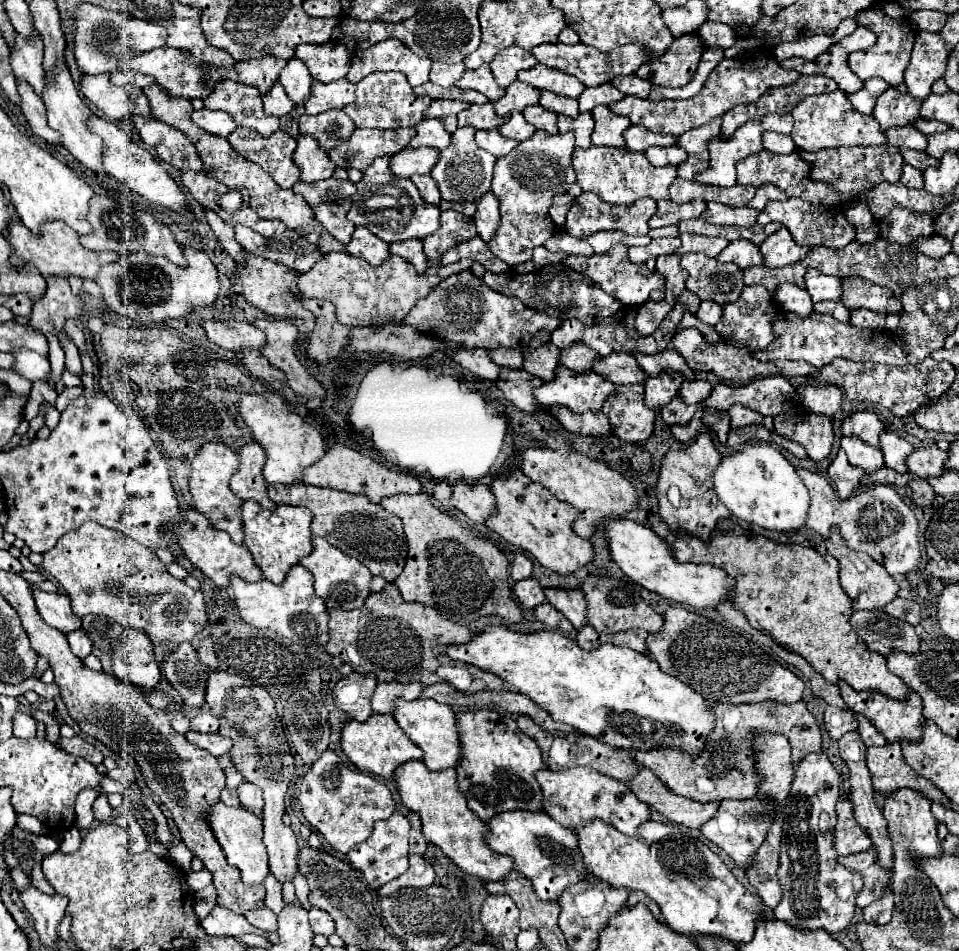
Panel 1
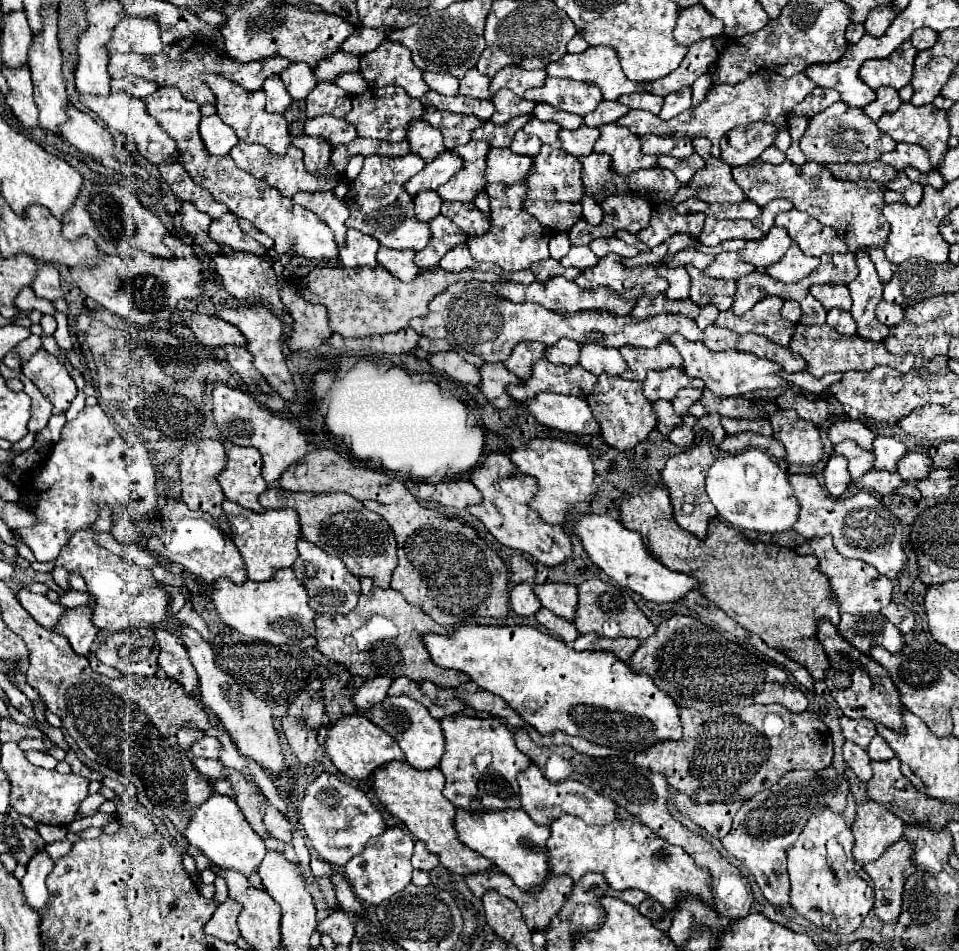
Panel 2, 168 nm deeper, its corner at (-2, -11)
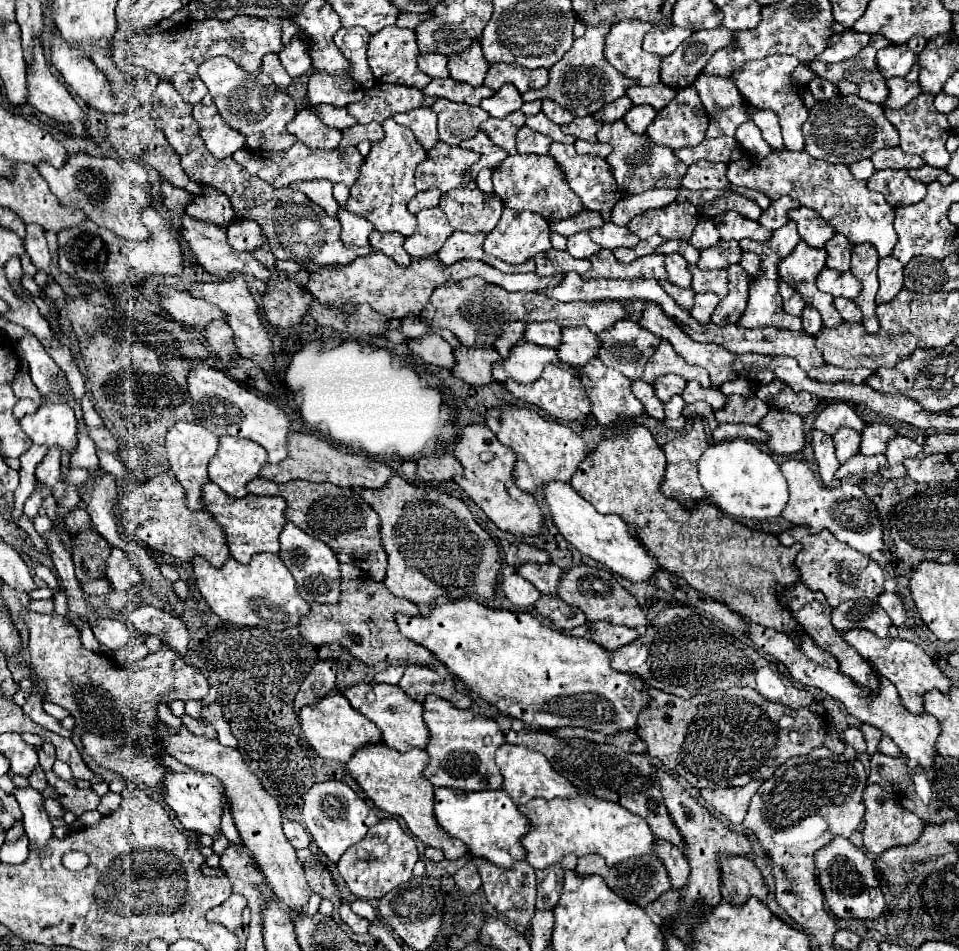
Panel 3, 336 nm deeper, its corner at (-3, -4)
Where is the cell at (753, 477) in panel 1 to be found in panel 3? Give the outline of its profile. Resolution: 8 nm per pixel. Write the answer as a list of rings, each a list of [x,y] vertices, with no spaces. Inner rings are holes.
[[[748,440],[712,444],[698,462],[698,478],[710,494],[710,502],[734,518],[770,520],[782,514],[788,504],[788,484],[780,466]]]

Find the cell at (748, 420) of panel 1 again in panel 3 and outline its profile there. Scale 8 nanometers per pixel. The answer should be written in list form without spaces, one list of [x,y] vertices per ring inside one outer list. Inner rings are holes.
[[[728,396],[728,404],[722,410],[716,410],[716,420],[722,422],[744,422],[744,424],[760,424],[766,416],[768,406],[756,396]]]

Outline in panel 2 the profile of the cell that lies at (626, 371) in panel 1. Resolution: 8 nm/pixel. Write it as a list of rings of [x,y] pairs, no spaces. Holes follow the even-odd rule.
[[[593,343],[581,345],[581,357],[579,365],[593,375],[601,375],[603,371],[609,375],[621,375],[625,371],[625,361],[621,359],[619,349],[607,349],[607,347],[593,347]]]

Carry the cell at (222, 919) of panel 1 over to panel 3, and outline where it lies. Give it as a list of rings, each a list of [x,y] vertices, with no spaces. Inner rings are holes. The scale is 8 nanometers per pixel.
[[[232,894],[226,902],[208,910],[206,920],[218,922],[218,924],[222,924],[222,926],[226,926],[228,930],[234,932],[242,922],[242,910],[244,908],[246,908],[246,898],[240,896],[240,894]]]

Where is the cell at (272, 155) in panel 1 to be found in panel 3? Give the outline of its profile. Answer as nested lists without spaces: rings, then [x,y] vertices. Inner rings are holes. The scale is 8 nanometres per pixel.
[[[296,142],[286,152],[250,152],[250,148],[244,146],[238,152],[234,152],[232,158],[238,164],[242,164],[252,176],[266,180],[274,188],[286,188],[298,180],[330,180],[330,182],[342,182],[346,186],[352,186],[358,180],[360,164],[364,162],[364,158],[354,146],[314,152],[312,148],[306,148],[306,144],[302,142]]]

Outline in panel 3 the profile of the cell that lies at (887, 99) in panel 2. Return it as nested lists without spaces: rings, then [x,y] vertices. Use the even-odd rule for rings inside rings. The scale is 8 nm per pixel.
[[[890,78],[888,82],[886,82],[886,86],[888,86],[888,90],[890,90],[890,94],[888,94],[888,98],[886,98],[886,102],[882,104],[884,108],[888,106],[888,108],[904,108],[912,98],[916,98],[922,90],[920,90],[920,86],[918,86],[918,82],[906,82],[904,78]]]

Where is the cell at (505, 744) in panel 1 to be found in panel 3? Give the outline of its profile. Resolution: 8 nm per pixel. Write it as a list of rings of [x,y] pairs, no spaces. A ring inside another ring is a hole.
[[[430,694],[424,700],[424,722],[430,730],[430,742],[426,746],[430,764],[426,766],[424,776],[436,788],[462,792],[502,790],[502,774],[494,762],[494,752],[506,744],[506,736],[492,718],[474,714],[472,710],[460,710],[454,704]]]

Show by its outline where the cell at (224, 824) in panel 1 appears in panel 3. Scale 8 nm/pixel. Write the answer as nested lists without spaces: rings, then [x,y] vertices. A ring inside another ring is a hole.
[[[188,770],[188,772],[168,772],[164,776],[164,786],[166,786],[166,804],[174,810],[176,818],[182,822],[186,830],[198,832],[198,834],[208,834],[210,838],[218,838],[222,832],[222,814],[224,808],[230,806],[220,780],[216,780],[210,774],[198,772],[198,770]]]

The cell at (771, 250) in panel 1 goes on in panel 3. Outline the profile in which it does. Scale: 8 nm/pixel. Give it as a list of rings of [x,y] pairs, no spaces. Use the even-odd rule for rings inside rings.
[[[800,240],[796,248],[778,264],[778,276],[800,292],[806,302],[820,310],[826,328],[834,328],[842,322],[838,310],[834,308],[834,298],[816,288],[816,278],[824,268],[824,260],[824,248],[810,248],[804,240]]]

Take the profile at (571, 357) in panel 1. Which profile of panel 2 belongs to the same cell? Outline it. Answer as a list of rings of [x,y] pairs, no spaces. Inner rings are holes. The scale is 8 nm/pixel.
[[[559,339],[557,343],[549,345],[545,351],[545,359],[557,365],[577,365],[577,355],[581,351],[581,345],[571,339]]]

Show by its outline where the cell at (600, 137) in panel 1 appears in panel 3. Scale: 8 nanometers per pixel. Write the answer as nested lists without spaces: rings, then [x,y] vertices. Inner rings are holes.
[[[622,120],[604,122],[598,130],[598,142],[606,142],[612,146],[606,162],[616,184],[628,194],[642,194],[652,188],[680,188],[680,180],[688,170],[688,166],[678,160],[670,148],[652,144],[646,134],[634,134]]]

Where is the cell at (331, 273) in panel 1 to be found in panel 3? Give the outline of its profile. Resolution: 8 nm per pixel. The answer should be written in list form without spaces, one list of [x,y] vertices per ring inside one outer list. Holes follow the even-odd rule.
[[[370,252],[368,256],[356,258],[346,266],[322,266],[314,272],[310,272],[310,280],[306,284],[306,290],[320,302],[328,306],[342,306],[348,314],[354,312],[356,304],[370,304],[376,312],[390,316],[390,318],[406,318],[408,314],[418,316],[424,306],[428,304],[428,298],[434,288],[438,288],[444,282],[456,282],[464,278],[480,276],[488,280],[490,284],[502,286],[508,292],[516,290],[544,290],[548,286],[556,286],[562,276],[548,276],[540,278],[538,274],[502,274],[500,270],[478,262],[478,260],[460,260],[452,266],[442,264],[438,258],[422,258],[422,260],[412,260],[410,266],[402,268],[394,260],[390,260],[386,254],[380,252]]]

